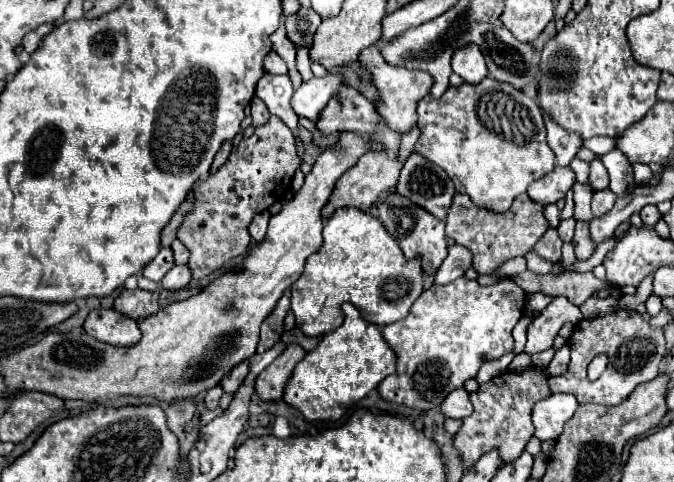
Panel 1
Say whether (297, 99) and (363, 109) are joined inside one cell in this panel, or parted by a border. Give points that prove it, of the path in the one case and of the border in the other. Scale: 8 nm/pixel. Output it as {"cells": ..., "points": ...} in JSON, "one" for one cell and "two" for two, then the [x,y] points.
{"cells":"two","points":[[315,121],[322,113],[322,110],[327,107],[328,102],[333,98],[338,98],[340,88],[344,84]]}

